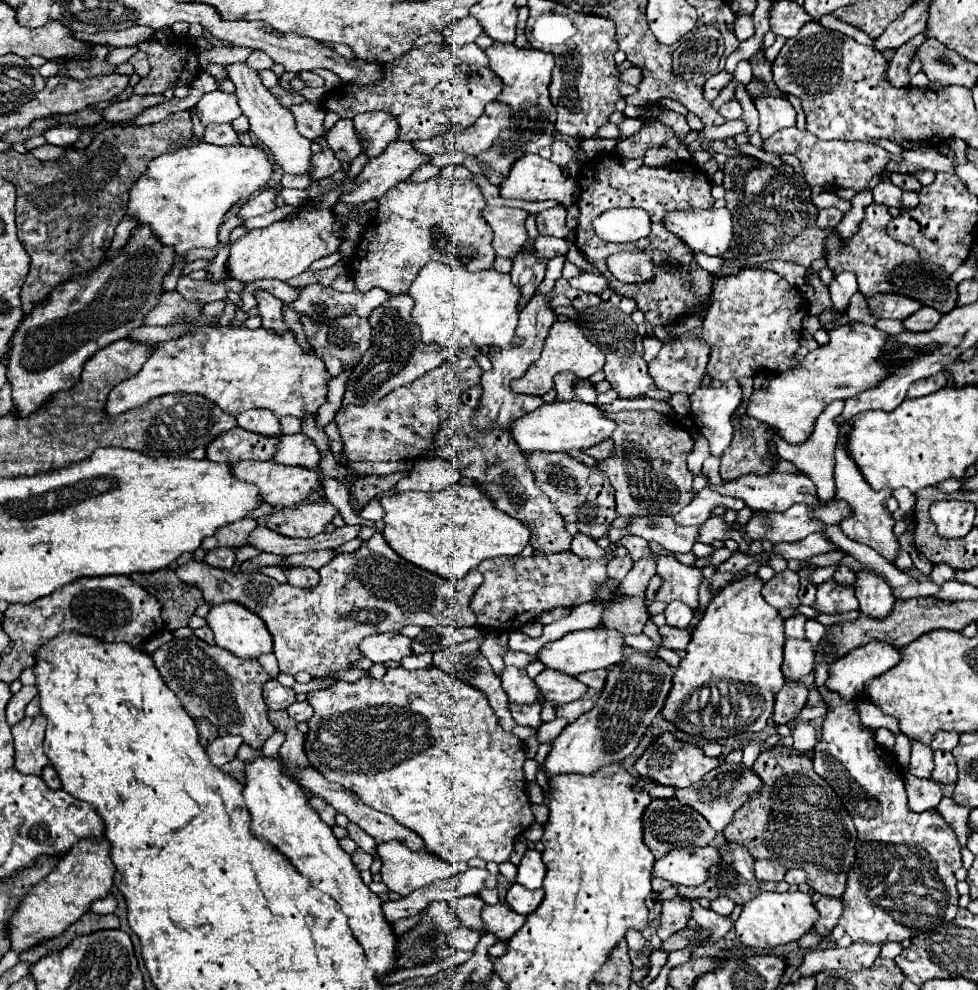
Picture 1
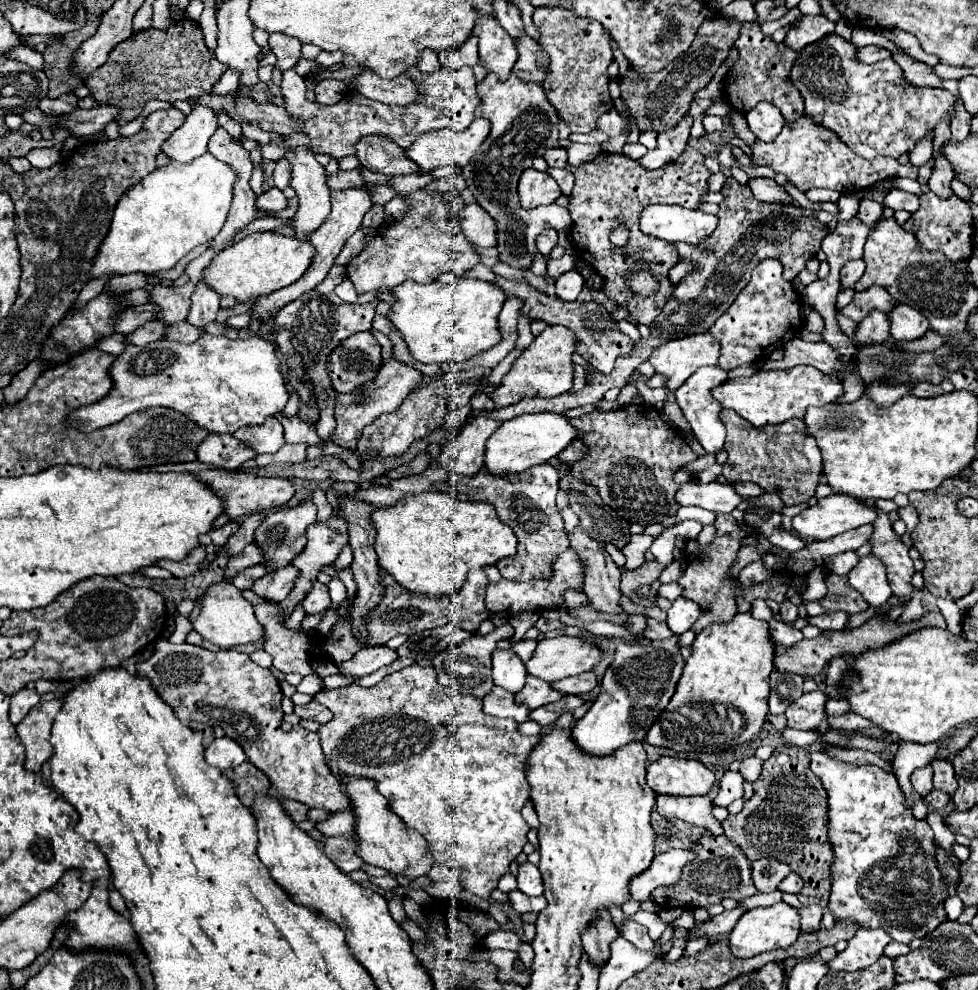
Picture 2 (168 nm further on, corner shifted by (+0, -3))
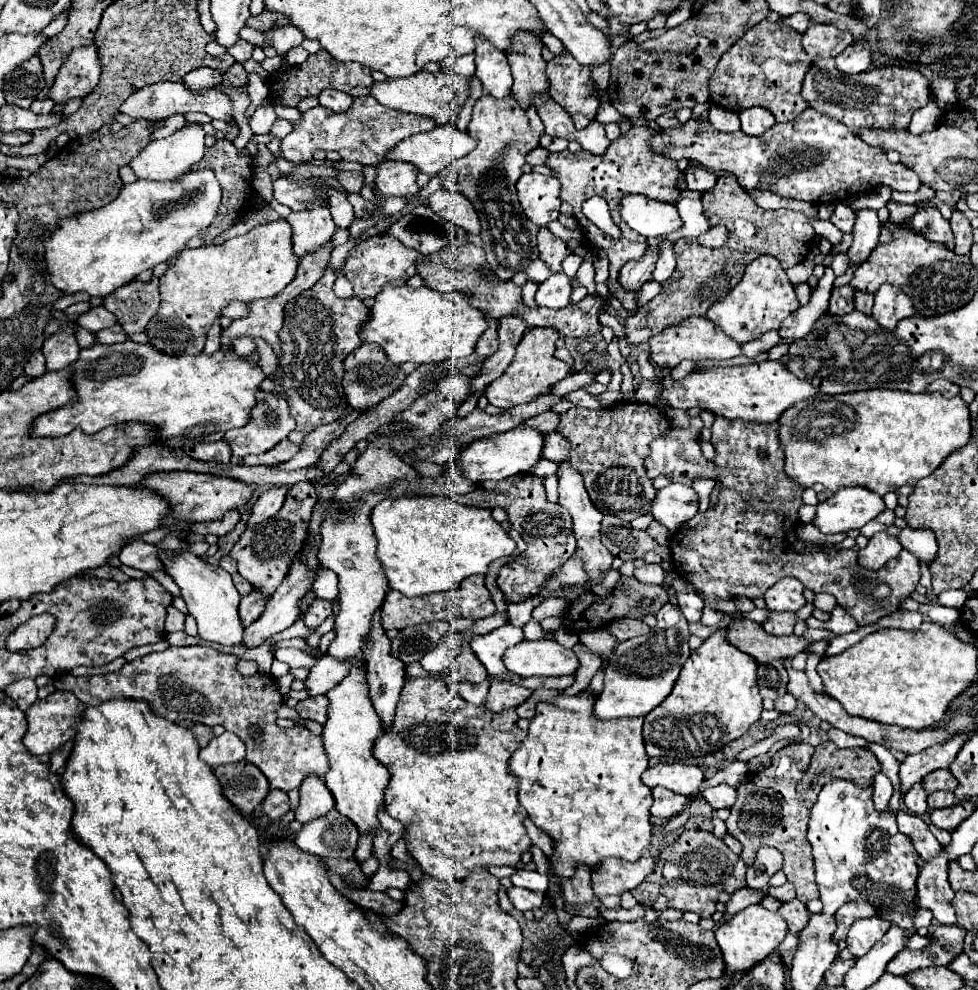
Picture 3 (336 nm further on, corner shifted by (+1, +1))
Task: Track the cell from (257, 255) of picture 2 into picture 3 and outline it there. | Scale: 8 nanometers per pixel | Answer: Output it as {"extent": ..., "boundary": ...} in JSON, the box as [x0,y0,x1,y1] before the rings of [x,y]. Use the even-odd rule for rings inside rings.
{"extent":[147,220,299,354],"boundary":[[[285,220],[261,224],[243,236],[227,240],[221,246],[203,246],[203,248],[183,250],[179,254],[177,264],[169,268],[167,274],[161,278],[161,306],[147,328],[151,344],[157,350],[167,352],[167,354],[201,352],[205,344],[205,334],[209,332],[213,320],[221,314],[221,308],[225,308],[233,300],[253,302],[257,298],[271,298],[279,294],[295,278],[297,264],[299,260],[295,258],[293,244],[291,244],[291,228]]]}

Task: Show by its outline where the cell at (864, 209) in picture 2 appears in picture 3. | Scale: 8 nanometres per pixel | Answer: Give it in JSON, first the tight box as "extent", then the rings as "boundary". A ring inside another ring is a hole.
{"extent":[831,202,855,232],"boundary":[[[837,202],[835,204],[835,212],[831,216],[831,222],[841,230],[841,232],[851,232],[853,226],[855,226],[855,210],[843,202]]]}

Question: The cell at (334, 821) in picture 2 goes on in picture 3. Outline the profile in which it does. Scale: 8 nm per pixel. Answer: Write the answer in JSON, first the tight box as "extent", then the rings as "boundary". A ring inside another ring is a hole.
{"extent":[295,776,335,824],"boundary":[[[309,776],[299,788],[299,794],[301,794],[301,804],[295,818],[301,824],[309,824],[311,820],[335,810],[333,794],[325,788],[325,782],[319,780],[317,776]]]}

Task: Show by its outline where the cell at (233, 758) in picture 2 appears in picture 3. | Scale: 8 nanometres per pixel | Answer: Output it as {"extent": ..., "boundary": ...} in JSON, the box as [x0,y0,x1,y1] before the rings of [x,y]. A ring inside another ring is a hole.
{"extent":[199,732,245,768],"boundary":[[[223,732],[221,736],[213,738],[205,748],[201,748],[199,756],[211,766],[217,768],[221,764],[231,764],[239,762],[245,758],[245,744],[241,742],[239,736],[231,732]]]}

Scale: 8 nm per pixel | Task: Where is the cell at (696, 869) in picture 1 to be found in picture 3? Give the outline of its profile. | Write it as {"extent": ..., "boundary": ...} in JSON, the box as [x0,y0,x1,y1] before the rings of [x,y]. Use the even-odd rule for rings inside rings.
{"extent":[593,856,659,898],"boundary":[[[643,856],[643,860],[637,860],[635,864],[627,864],[625,860],[607,860],[599,872],[593,872],[595,894],[601,898],[617,892],[631,892],[651,872],[655,872],[657,862],[659,856]]]}

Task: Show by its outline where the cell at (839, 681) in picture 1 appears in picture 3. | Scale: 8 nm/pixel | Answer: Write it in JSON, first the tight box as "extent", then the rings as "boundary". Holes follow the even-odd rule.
{"extent":[775,694,797,712],"boundary":[[[785,694],[785,696],[779,696],[775,700],[775,710],[779,712],[793,712],[797,708],[797,700],[791,696],[791,694]]]}

